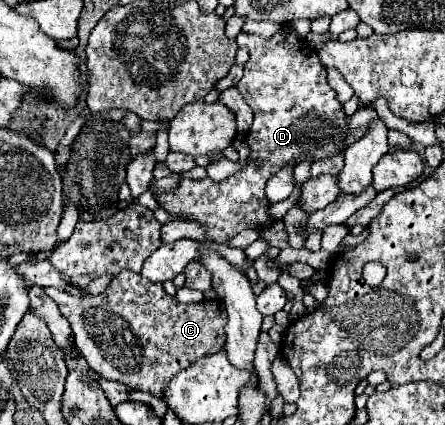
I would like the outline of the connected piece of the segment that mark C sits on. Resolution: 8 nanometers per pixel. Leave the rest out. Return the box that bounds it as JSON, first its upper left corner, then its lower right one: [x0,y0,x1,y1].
[46,272,228,398]

